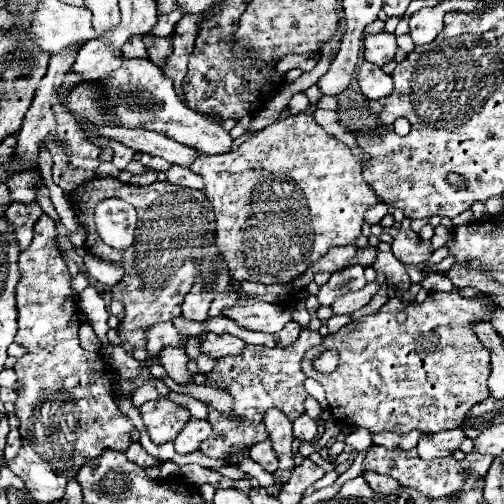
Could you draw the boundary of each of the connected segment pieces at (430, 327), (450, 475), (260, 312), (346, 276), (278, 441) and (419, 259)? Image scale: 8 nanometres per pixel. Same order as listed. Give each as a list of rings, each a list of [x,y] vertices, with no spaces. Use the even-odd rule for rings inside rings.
[[[459,288],[449,290],[449,292],[441,292],[441,290],[429,292],[427,298],[425,298],[421,304],[407,304],[407,306],[403,306],[403,304],[393,296],[393,298],[387,300],[385,306],[379,308],[379,312],[369,314],[369,316],[361,316],[361,318],[357,318],[357,320],[351,320],[347,326],[343,326],[343,328],[337,330],[335,334],[325,336],[325,338],[321,340],[321,344],[317,344],[317,346],[313,346],[311,350],[307,350],[307,354],[305,354],[305,358],[303,358],[303,372],[305,372],[305,376],[315,378],[315,380],[325,388],[331,414],[333,414],[333,418],[335,418],[337,422],[341,422],[341,424],[349,424],[349,426],[357,426],[357,428],[359,428],[359,426],[361,426],[361,428],[367,428],[371,434],[381,434],[381,432],[405,434],[405,432],[409,432],[409,430],[441,432],[441,430],[457,428],[457,426],[461,426],[465,414],[467,414],[475,404],[483,402],[483,400],[489,396],[489,392],[487,392],[487,378],[489,378],[489,372],[491,372],[491,354],[487,352],[487,348],[483,348],[481,340],[479,340],[479,338],[475,336],[475,332],[473,332],[473,328],[475,328],[475,324],[477,324],[479,320],[491,318],[491,314],[493,314],[493,308],[487,304],[487,300],[489,300],[489,296],[473,296],[473,298],[459,296]],[[401,310],[407,312],[407,320],[405,320],[403,324],[399,324],[397,318],[395,318]],[[325,350],[337,350],[337,352],[339,352],[339,364],[337,364],[337,368],[335,368],[331,374],[321,374],[321,372],[315,370],[315,366],[313,366],[315,358],[317,358],[319,354],[323,354]]]
[[[373,444],[373,446],[369,446],[369,450],[365,454],[363,472],[373,470],[373,472],[379,472],[379,474],[393,476],[395,480],[401,482],[401,486],[413,488],[413,490],[417,490],[423,496],[427,496],[427,498],[433,500],[433,498],[443,498],[443,496],[449,496],[449,494],[461,490],[469,474],[485,476],[487,474],[487,468],[491,466],[491,462],[493,462],[491,456],[479,454],[479,452],[467,454],[461,462],[455,460],[453,456],[449,456],[449,458],[435,458],[435,460],[423,460],[421,456],[417,456],[417,448],[411,448],[411,450],[391,448],[389,450],[389,448],[383,448],[383,446]]]
[[[249,300],[247,304],[239,304],[223,312],[225,316],[233,318],[239,326],[257,332],[279,332],[291,320],[291,310],[287,306],[275,306],[261,300]]]
[[[359,264],[347,266],[343,270],[331,274],[327,284],[319,286],[317,300],[321,306],[331,306],[335,302],[335,298],[345,296],[355,290],[361,290],[365,284],[367,284],[367,280],[363,276],[363,266],[359,266]]]
[[[271,408],[265,412],[263,416],[265,428],[273,440],[273,448],[279,456],[279,468],[275,472],[277,478],[281,478],[281,482],[287,482],[295,462],[293,462],[293,450],[291,450],[291,442],[293,442],[293,430],[291,430],[291,422],[287,422],[287,416],[283,416],[283,412],[279,412],[277,408]]]
[[[399,230],[399,234],[393,238],[391,250],[405,266],[427,264],[433,254],[431,240],[421,240],[413,230]]]

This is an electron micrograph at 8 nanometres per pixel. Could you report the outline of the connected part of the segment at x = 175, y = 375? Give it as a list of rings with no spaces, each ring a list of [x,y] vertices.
[[[165,348],[161,352],[161,364],[167,370],[167,374],[179,384],[179,386],[189,386],[193,384],[193,374],[187,368],[187,354],[185,350],[179,348]]]

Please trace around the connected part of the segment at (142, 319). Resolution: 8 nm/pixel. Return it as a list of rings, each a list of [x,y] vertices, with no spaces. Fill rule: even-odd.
[[[95,178],[89,184],[77,188],[75,194],[71,194],[71,204],[75,208],[75,214],[77,214],[79,222],[89,232],[87,252],[95,254],[103,260],[111,260],[111,264],[119,264],[125,270],[123,280],[117,284],[117,288],[111,288],[111,294],[113,294],[113,298],[117,298],[125,304],[125,318],[117,326],[119,340],[121,340],[119,346],[127,354],[133,354],[137,348],[143,348],[147,344],[147,328],[151,328],[151,324],[167,322],[167,320],[173,320],[173,318],[181,316],[183,296],[191,290],[191,284],[195,282],[195,276],[199,274],[199,264],[203,260],[203,250],[209,248],[215,242],[215,212],[211,210],[211,204],[209,204],[205,192],[201,192],[201,190],[175,186],[171,182],[153,182],[149,186],[131,186],[131,184],[119,182],[115,178]],[[113,196],[129,202],[131,206],[135,206],[135,210],[139,214],[139,222],[137,222],[137,230],[135,230],[135,242],[125,250],[115,250],[115,248],[107,246],[95,230],[95,220],[93,220],[95,206],[101,200],[113,198]]]

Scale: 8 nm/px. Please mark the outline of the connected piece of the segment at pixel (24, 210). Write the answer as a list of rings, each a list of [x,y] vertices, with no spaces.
[[[13,202],[7,212],[5,212],[5,220],[13,226],[13,232],[15,232],[15,240],[19,244],[19,250],[23,252],[31,240],[33,240],[33,228],[35,224],[39,222],[39,218],[43,216],[43,210],[39,204],[19,204],[19,202]]]

